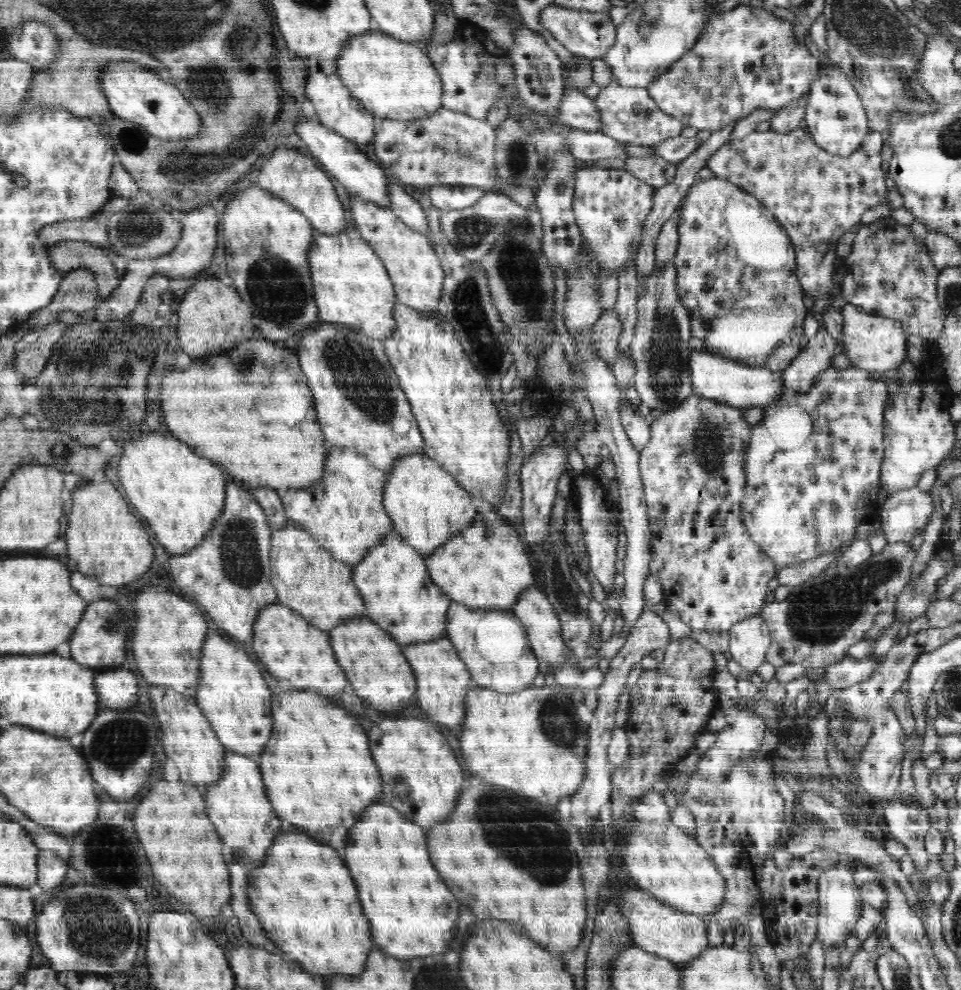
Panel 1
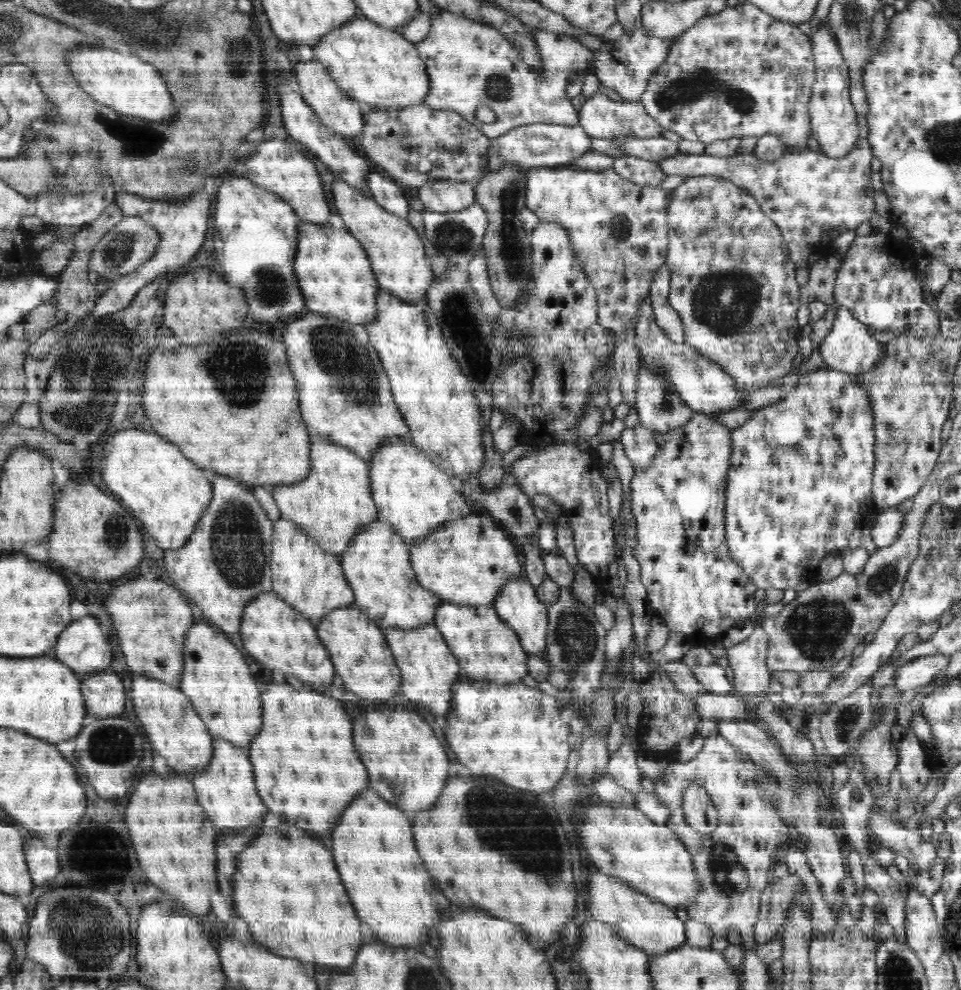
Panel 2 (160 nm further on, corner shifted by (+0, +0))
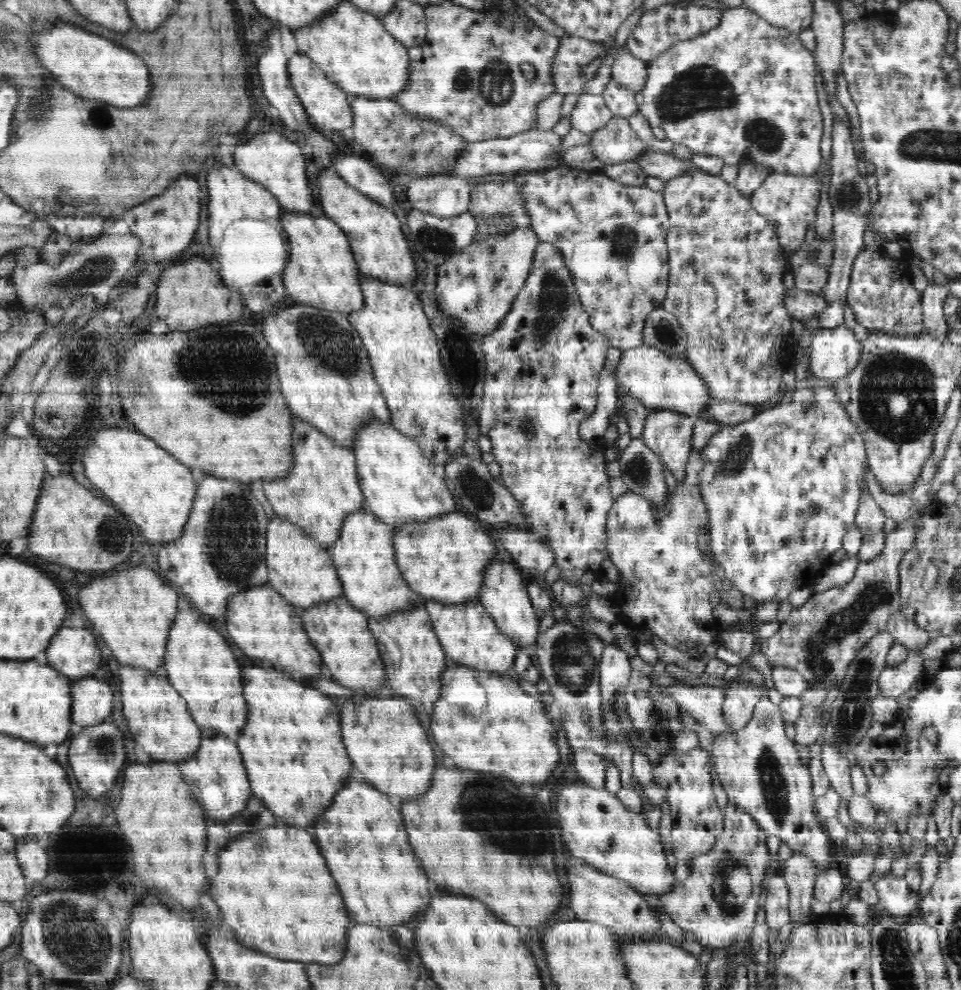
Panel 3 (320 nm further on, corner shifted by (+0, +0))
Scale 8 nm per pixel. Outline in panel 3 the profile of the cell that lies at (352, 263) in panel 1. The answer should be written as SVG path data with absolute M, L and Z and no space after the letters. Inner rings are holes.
M283 211L280 221L289 238L290 248L290 260L286 264L282 283L291 300L331 312L357 313L364 306L365 299L361 291L361 273L345 231L324 214L314 217Z

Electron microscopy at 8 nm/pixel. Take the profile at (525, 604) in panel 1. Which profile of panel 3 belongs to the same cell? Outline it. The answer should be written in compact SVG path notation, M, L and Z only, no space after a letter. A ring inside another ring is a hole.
M494 561L492 566L485 570L484 586L476 600L489 611L496 626L502 634L510 637L516 646L528 649L535 644L538 634L538 624L536 610L527 591L527 581L520 575L520 570L508 561Z

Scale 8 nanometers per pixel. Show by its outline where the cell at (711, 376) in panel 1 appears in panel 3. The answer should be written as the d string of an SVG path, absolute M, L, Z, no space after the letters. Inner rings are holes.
M645 343L623 351L614 378L621 389L621 396L636 399L648 410L674 410L698 417L712 400L709 384L693 369L686 355L664 354Z

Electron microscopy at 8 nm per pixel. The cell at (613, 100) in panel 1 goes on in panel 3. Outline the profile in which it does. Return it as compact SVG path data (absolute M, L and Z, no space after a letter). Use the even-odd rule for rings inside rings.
M582 93L571 111L571 128L581 130L589 135L599 128L604 128L613 117L609 106L606 106L603 95Z

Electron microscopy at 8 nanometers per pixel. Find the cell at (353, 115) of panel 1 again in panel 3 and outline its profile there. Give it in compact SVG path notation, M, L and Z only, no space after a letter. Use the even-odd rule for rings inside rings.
M300 52L291 56L287 69L289 70L291 85L314 124L318 125L320 130L339 130L348 133L353 125L350 95L330 81L311 58Z

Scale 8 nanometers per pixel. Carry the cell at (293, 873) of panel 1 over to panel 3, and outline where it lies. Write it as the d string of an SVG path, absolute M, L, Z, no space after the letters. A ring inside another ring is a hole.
M286 823L240 835L238 840L230 841L218 856L220 870L210 880L210 896L216 896L213 900L220 908L222 924L228 924L237 941L244 946L264 954L274 954L274 958L336 965L346 952L348 911L338 894L334 877L326 868L326 859L312 836L310 829L291 827Z

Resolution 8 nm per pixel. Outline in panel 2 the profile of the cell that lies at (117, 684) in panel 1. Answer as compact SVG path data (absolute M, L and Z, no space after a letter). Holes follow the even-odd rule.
M97 672L82 682L85 709L93 718L110 718L125 712L126 690L116 674Z

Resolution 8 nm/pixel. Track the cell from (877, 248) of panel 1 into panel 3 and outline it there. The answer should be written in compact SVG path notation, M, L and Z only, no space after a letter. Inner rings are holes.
M863 242L863 250L855 259L850 276L847 304L854 311L856 321L869 332L890 335L920 335L924 333L921 296L912 283L912 268L906 260L892 260L883 245L876 249Z

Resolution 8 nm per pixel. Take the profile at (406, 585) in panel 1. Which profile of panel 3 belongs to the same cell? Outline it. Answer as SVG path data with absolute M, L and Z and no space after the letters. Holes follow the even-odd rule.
M360 509L346 518L340 538L329 550L342 583L342 596L368 618L381 620L382 617L390 617L406 609L416 609L427 600L409 587L397 567L393 534L393 526L380 520L370 510Z

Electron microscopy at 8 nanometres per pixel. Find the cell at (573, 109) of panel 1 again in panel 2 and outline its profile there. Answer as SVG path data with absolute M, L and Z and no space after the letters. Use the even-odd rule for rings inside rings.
M438 11L430 17L428 36L417 46L421 59L426 63L426 75L430 76L429 94L424 103L434 110L453 110L461 114L468 122L475 122L476 127L488 138L502 136L519 126L534 123L557 125L578 125L579 112L576 112L566 98L568 78L578 70L585 68L588 62L595 60L592 50L584 47L578 40L562 34L533 28L531 38L540 51L541 69L529 67L521 61L519 51L502 35L496 27L480 21L466 18L463 14L450 11Z

